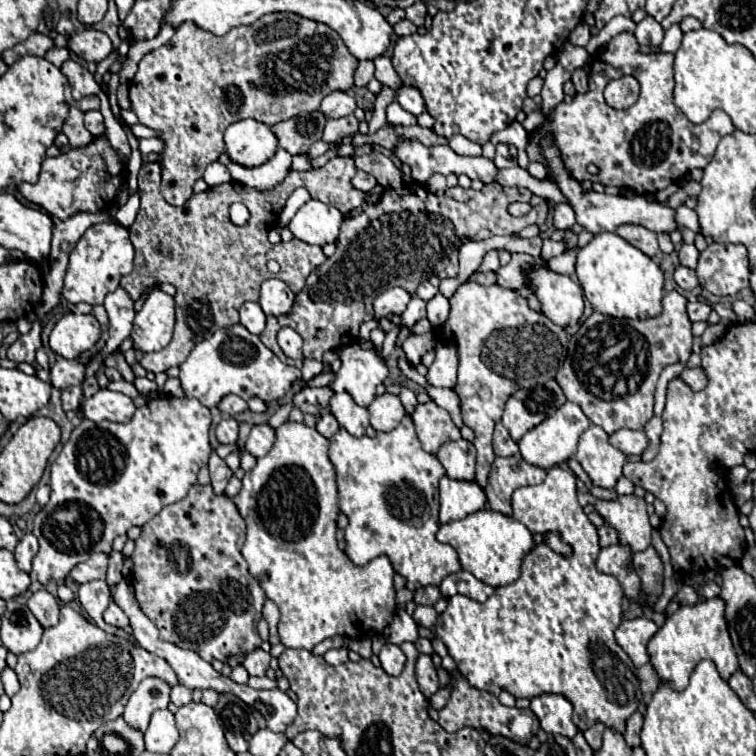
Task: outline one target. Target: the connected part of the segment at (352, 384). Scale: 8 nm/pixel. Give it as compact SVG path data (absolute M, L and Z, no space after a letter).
M357 343L343 345L343 349L337 349L337 353L343 365L329 383L329 389L335 393L347 391L359 405L367 407L375 399L377 385L389 377L385 357L379 353L379 349L363 349Z

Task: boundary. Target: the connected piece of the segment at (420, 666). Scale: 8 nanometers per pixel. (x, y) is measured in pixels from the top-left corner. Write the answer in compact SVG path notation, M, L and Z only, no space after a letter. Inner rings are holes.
M419 655L417 663L415 663L415 675L417 675L417 683L419 689L425 697L431 697L433 693L439 691L439 679L437 679L437 669L431 661L431 655Z

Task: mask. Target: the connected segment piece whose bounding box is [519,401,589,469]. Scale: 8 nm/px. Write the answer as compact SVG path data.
M565 403L561 409L557 409L555 415L551 415L549 419L545 419L543 423L539 423L537 427L533 427L531 431L527 431L521 441L519 441L519 451L521 457L529 463L529 465L539 465L541 469L551 469L559 463L569 461L575 455L577 449L577 439L579 435L589 427L589 419L587 415L579 409L579 405L575 403Z

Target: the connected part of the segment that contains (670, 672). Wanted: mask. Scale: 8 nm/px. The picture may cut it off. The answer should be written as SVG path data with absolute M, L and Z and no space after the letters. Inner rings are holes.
M721 597L705 599L695 605L681 605L673 615L667 617L663 627L649 639L647 653L661 681L671 681L675 689L685 689L689 685L689 675L701 659L711 659L719 675L727 681L739 667L737 655L727 631L725 605Z

